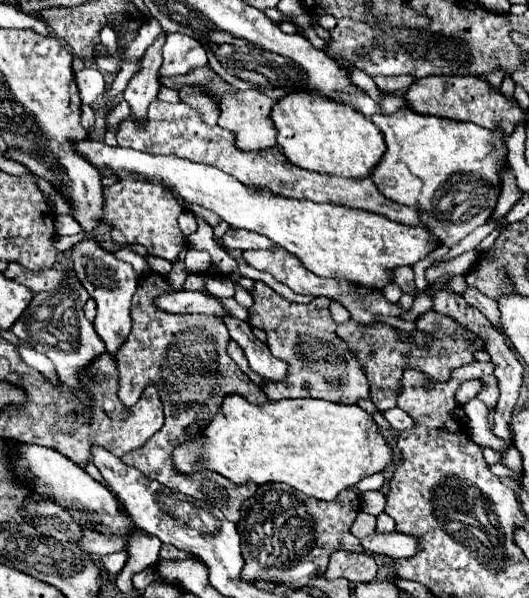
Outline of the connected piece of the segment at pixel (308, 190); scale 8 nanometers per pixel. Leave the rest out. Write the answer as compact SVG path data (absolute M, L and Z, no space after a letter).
M153 101L149 105L149 115L147 115L147 125L137 127L133 119L129 117L125 123L119 125L117 133L117 143L119 147L131 147L137 151L147 151L147 153L159 153L159 155L177 155L189 161L213 165L235 179L243 181L245 185L251 187L267 187L269 191L285 197L295 197L295 199L311 199L317 203L339 203L355 209L365 209L371 213L379 213L391 221L397 221L401 225L409 227L425 227L419 221L419 213L415 207L403 207L395 201L387 201L387 197L381 197L379 189L375 189L375 183L371 179L345 179L345 177L335 177L335 175L321 175L321 173L311 173L305 169L299 169L291 165L285 155L281 153L279 147L267 149L267 151L241 151L235 149L235 141L231 141L231 133L227 129L215 125L207 127L201 117L187 105L179 103L163 103L163 101Z

